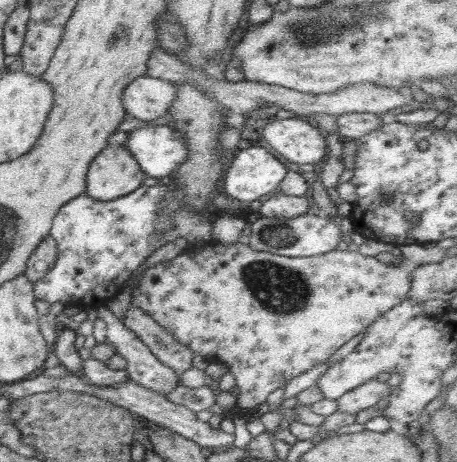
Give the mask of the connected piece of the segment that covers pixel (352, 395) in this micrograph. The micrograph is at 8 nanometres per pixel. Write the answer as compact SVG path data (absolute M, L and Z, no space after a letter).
M377 379L364 382L362 386L348 390L343 398L336 399L338 402L337 411L357 415L358 412L380 402L382 398L390 396L391 392L392 389L387 382L380 382Z

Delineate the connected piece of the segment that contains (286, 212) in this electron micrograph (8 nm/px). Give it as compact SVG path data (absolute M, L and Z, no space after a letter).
M276 192L273 198L256 204L255 207L261 217L289 218L307 214L310 204L305 196L289 196Z

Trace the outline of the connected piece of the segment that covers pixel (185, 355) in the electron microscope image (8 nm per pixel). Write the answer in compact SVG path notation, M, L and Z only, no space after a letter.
M128 305L121 320L124 326L131 328L140 341L162 362L168 365L177 376L190 370L194 364L195 353L172 337L165 328L162 328L152 317L142 312L136 305Z

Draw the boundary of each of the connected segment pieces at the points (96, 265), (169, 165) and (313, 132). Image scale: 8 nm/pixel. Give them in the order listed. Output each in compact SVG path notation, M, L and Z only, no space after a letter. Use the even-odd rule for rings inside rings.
M174 184L146 186L140 185L134 192L124 197L118 197L109 202L99 202L86 194L82 194L67 203L53 219L50 237L56 242L57 262L48 274L33 284L35 298L48 302L48 304L62 304L80 306L86 308L106 307L109 302L124 288L124 283L129 280L133 272L151 256L152 252L168 242L184 238L189 245L201 246L213 241L212 217L190 215L179 208L177 200L183 198L174 190ZM167 204L169 210L173 210L171 218L175 220L175 226L160 241L154 236L154 230L159 222L159 206Z
M145 125L136 128L128 133L126 148L130 154L136 158L140 170L150 178L164 178L172 176L176 167L180 166L188 159L188 146L186 146L186 136L178 130L171 128L171 125Z
M300 118L268 122L263 134L264 140L280 156L303 168L310 168L326 157L327 143L323 131Z

